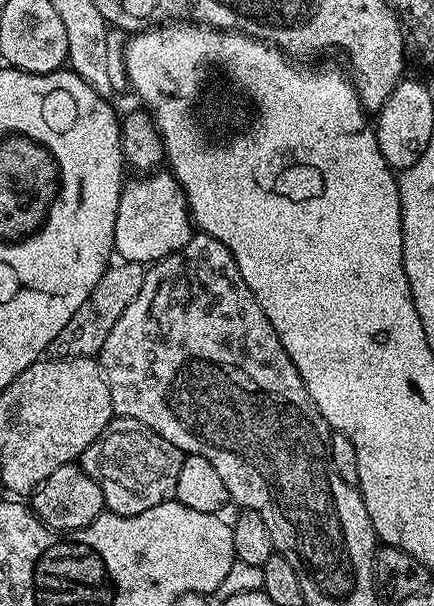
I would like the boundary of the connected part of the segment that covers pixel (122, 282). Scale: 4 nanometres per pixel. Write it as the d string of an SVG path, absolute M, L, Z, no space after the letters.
M120 261L110 265L86 297L85 304L73 314L65 328L54 337L48 346L48 355L59 359L96 357L102 350L109 332L113 330L113 325L122 312L125 312L125 308L136 299L144 283L145 274L146 269L140 262Z

